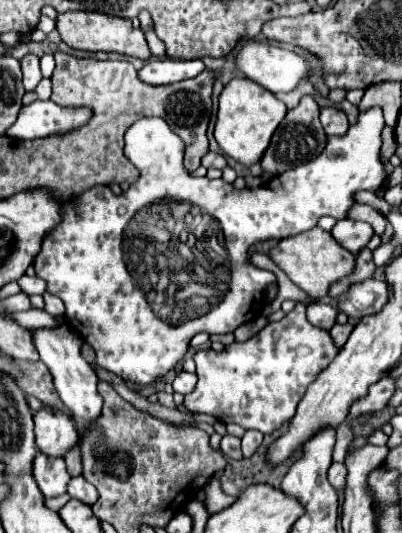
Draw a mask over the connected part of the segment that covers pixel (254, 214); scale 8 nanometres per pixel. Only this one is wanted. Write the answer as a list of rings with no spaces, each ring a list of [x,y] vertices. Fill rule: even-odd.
[[[370,108],[366,112],[362,112],[358,116],[358,124],[350,126],[348,128],[348,134],[344,138],[328,138],[328,144],[324,148],[324,152],[314,158],[312,162],[304,164],[304,166],[296,166],[288,172],[284,172],[282,176],[276,176],[272,178],[270,182],[266,182],[264,186],[256,188],[256,190],[236,190],[232,184],[226,184],[224,180],[208,180],[208,178],[194,178],[190,176],[184,166],[182,166],[182,158],[184,158],[184,152],[180,150],[170,150],[170,148],[184,148],[184,142],[180,140],[178,134],[174,134],[170,130],[170,126],[162,120],[162,118],[142,118],[138,122],[134,122],[130,126],[130,130],[126,132],[126,150],[128,150],[128,160],[140,170],[140,178],[138,182],[130,184],[128,192],[120,194],[120,196],[114,196],[110,194],[110,188],[108,186],[94,186],[86,192],[82,192],[80,196],[74,196],[72,202],[66,202],[64,204],[64,216],[62,216],[62,222],[46,236],[44,244],[42,244],[42,252],[38,254],[36,262],[34,262],[34,270],[36,270],[36,276],[42,278],[46,282],[46,292],[62,298],[64,306],[66,306],[66,322],[68,326],[72,326],[72,330],[76,330],[96,352],[96,364],[108,372],[114,372],[116,376],[120,376],[122,380],[128,380],[128,382],[134,382],[134,384],[152,384],[154,380],[162,378],[168,374],[168,370],[172,370],[180,360],[182,356],[188,352],[188,344],[192,340],[194,334],[198,332],[208,332],[208,334],[228,334],[228,332],[234,332],[238,326],[242,326],[244,322],[250,322],[254,320],[260,312],[262,312],[262,298],[264,298],[264,290],[271,284],[276,284],[276,276],[270,272],[270,270],[260,270],[256,266],[252,266],[248,262],[248,252],[250,248],[256,244],[256,242],[262,242],[262,240],[268,240],[268,238],[288,238],[288,236],[294,236],[294,234],[300,234],[300,232],[306,232],[310,228],[316,226],[316,222],[322,218],[322,216],[332,216],[336,220],[340,218],[346,218],[346,212],[348,208],[354,204],[354,192],[358,190],[378,190],[384,180],[386,180],[386,172],[384,172],[384,164],[380,162],[380,146],[382,146],[382,138],[380,138],[380,132],[384,128],[384,116],[382,116],[382,108]],[[156,232],[166,232],[168,234],[168,240],[158,240],[156,238]],[[182,274],[188,274],[190,280],[194,284],[190,286],[184,286],[182,288]]]

